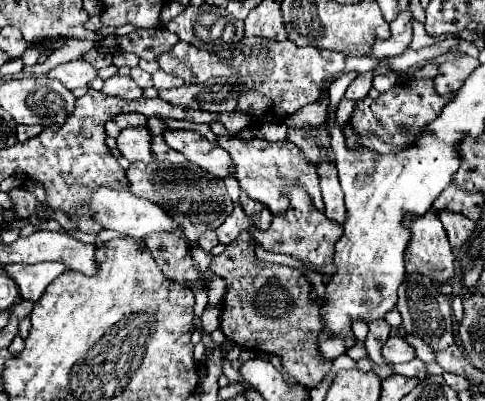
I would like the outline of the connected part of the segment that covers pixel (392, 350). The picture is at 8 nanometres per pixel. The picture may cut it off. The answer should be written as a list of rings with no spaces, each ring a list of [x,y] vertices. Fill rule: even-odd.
[[[389,337],[381,349],[381,355],[387,363],[407,363],[411,359],[415,359],[413,347],[407,345],[401,337]]]

